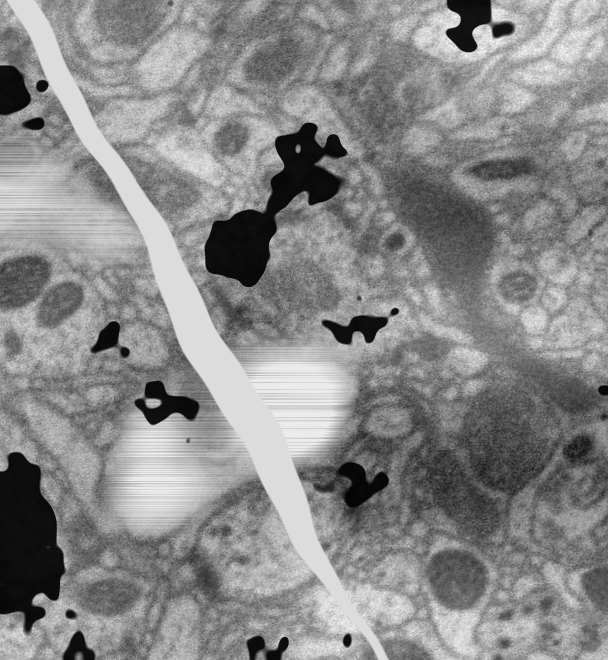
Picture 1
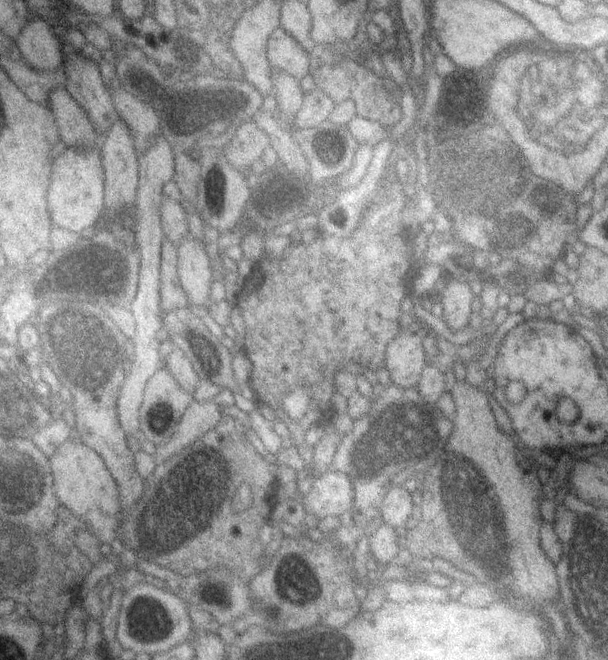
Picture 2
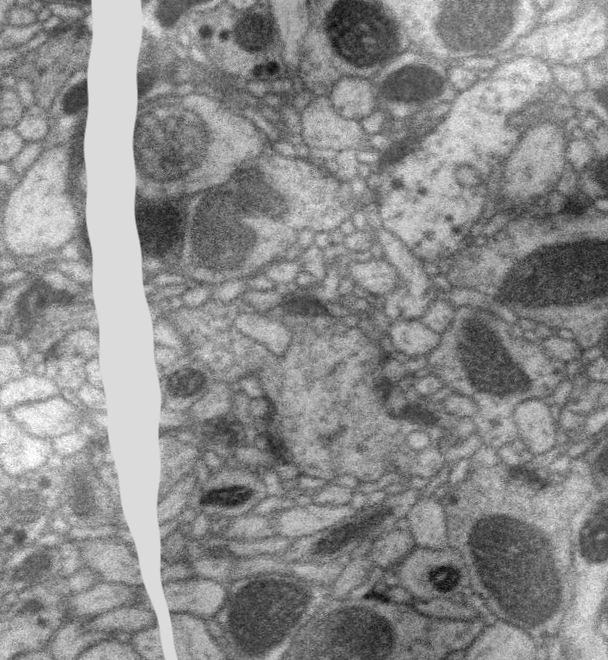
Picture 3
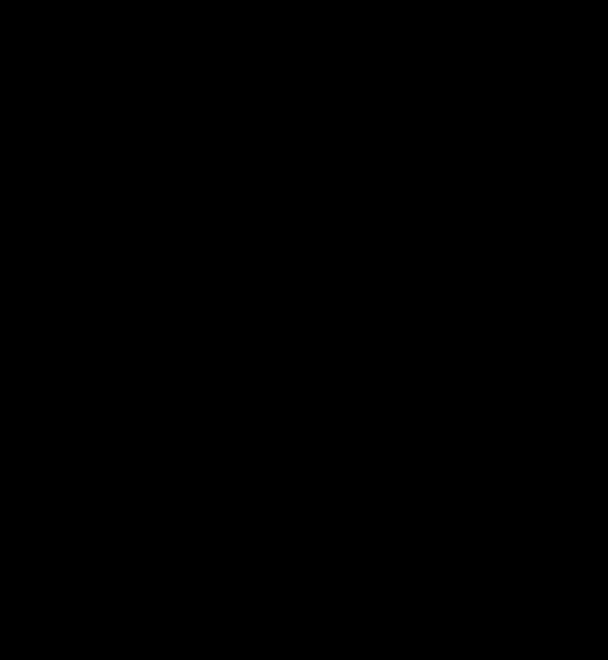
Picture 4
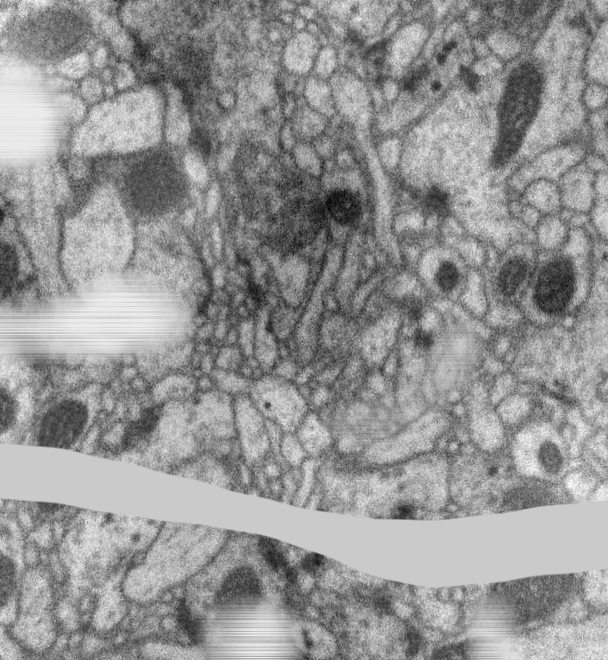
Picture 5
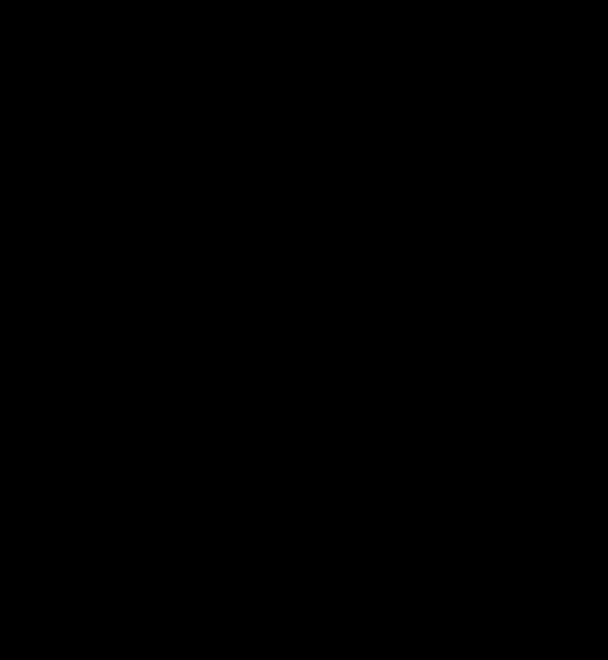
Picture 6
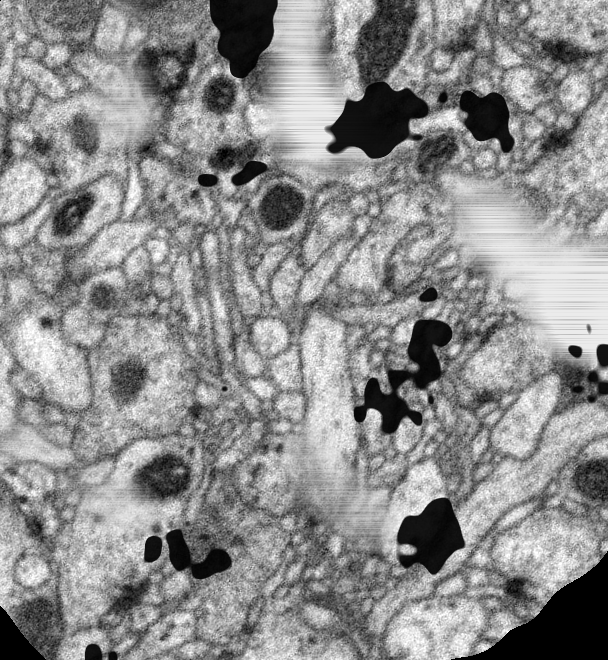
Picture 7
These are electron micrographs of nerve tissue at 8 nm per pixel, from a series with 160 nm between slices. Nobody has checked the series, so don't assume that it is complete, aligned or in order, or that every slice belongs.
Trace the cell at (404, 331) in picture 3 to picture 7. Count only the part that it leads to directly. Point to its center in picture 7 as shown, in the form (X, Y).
(271, 337)

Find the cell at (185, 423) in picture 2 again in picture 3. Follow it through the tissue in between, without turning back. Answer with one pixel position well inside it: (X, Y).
(427, 519)

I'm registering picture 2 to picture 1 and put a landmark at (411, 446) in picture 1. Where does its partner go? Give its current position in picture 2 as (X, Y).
(481, 267)

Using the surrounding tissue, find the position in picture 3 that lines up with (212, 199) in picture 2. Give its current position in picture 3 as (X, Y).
(210, 503)

